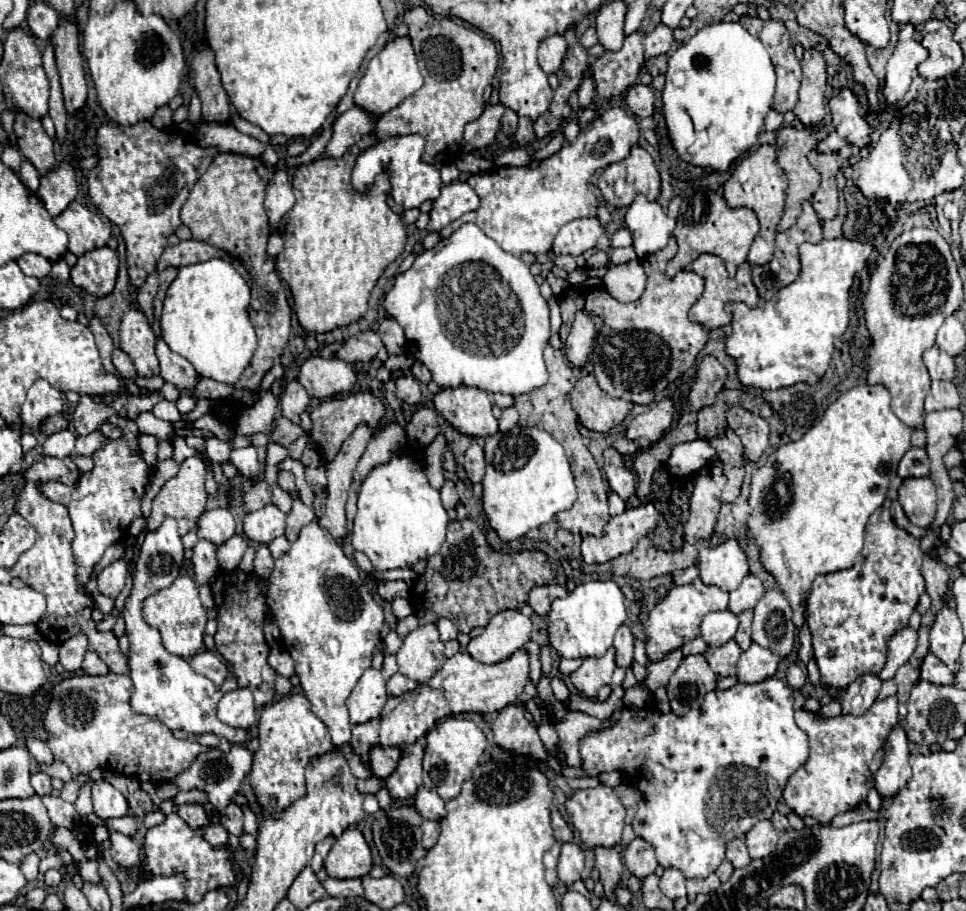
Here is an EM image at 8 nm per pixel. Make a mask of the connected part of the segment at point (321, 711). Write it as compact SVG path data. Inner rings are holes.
M317 521L303 527L291 549L275 559L269 575L267 601L281 637L289 645L289 655L295 661L295 673L301 679L311 711L327 725L333 745L345 753L351 773L359 781L359 791L375 795L379 791L379 779L369 773L361 757L353 755L349 745L351 723L345 701L363 671L371 667L371 657L385 625L383 609L363 585L357 565L345 557L335 537L319 527Z

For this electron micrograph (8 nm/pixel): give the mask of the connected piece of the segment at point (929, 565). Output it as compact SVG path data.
M929 557L923 559L923 577L925 577L925 587L931 597L931 609L921 617L921 629L919 629L919 647L923 649L921 655L927 653L927 641L929 641L929 629L935 621L935 615L941 611L945 605L945 595L949 595L949 573L947 567L941 561L933 561Z

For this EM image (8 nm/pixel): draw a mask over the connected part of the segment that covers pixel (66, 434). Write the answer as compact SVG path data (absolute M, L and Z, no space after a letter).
M63 429L63 431L55 431L51 433L45 443L43 443L43 453L51 455L51 457L69 457L71 451L75 449L75 433L71 429Z

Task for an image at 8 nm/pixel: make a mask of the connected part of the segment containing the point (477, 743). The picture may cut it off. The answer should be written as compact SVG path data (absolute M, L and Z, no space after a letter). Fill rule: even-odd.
M449 717L437 723L427 733L427 747L423 757L423 787L437 791L443 799L453 799L459 795L461 785L471 779L473 769L479 765L479 757L487 747L483 731L469 719Z

